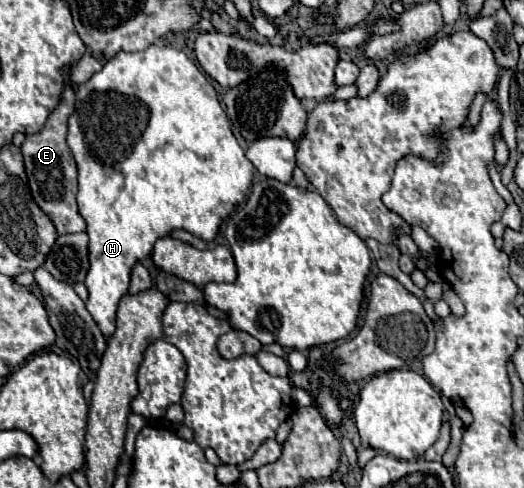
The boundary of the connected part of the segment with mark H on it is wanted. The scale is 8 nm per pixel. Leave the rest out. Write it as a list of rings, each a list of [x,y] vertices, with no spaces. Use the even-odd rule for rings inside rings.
[[[151,45],[139,53],[119,53],[113,59],[109,59],[103,65],[103,69],[99,73],[95,73],[87,83],[79,85],[75,111],[69,117],[67,143],[69,143],[69,149],[77,161],[77,167],[79,167],[77,203],[79,203],[81,217],[87,221],[87,235],[89,235],[89,263],[91,263],[91,267],[89,267],[89,273],[85,277],[85,287],[89,291],[87,311],[95,319],[99,331],[103,331],[105,339],[109,339],[115,331],[115,311],[117,311],[119,299],[129,289],[129,275],[131,275],[133,265],[139,259],[149,257],[155,241],[159,237],[169,235],[173,229],[185,229],[203,241],[213,241],[217,231],[219,231],[221,221],[231,213],[237,203],[241,203],[249,195],[251,181],[253,181],[253,163],[245,157],[245,151],[239,147],[235,135],[231,133],[229,119],[227,119],[225,111],[221,109],[221,103],[217,99],[217,91],[207,81],[207,77],[199,71],[199,67],[183,51],[179,51],[175,47],[163,47],[163,45]]]

